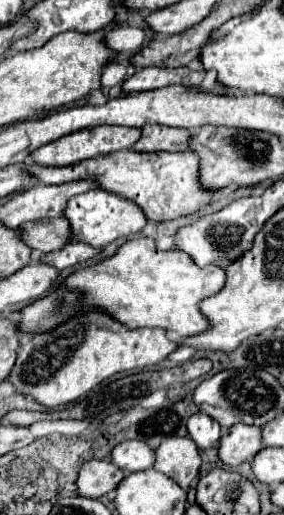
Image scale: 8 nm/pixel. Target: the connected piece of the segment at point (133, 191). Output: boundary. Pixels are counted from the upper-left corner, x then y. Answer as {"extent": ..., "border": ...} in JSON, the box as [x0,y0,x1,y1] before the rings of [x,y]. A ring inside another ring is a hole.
{"extent":[28,149,220,221],"border":[[[134,149],[126,151],[114,151],[104,157],[86,159],[84,163],[68,165],[68,167],[40,167],[30,165],[28,171],[38,177],[40,183],[58,185],[82,179],[86,175],[96,175],[100,181],[100,187],[106,191],[112,191],[116,195],[122,195],[142,207],[148,219],[154,221],[172,221],[178,217],[188,215],[200,215],[206,205],[212,203],[212,199],[220,191],[210,191],[208,187],[202,187],[200,183],[200,159],[194,151],[184,153],[168,153],[168,151],[154,151],[154,153],[140,153]]]}

